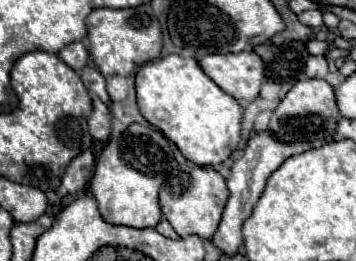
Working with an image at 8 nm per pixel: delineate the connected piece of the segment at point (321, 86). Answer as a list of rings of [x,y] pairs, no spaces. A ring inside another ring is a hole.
[[[300,80],[296,82],[288,94],[280,100],[276,110],[272,112],[268,130],[276,140],[282,140],[286,144],[290,142],[310,142],[312,148],[318,148],[326,142],[330,134],[336,130],[336,122],[340,120],[340,112],[336,108],[334,90],[326,80]]]

